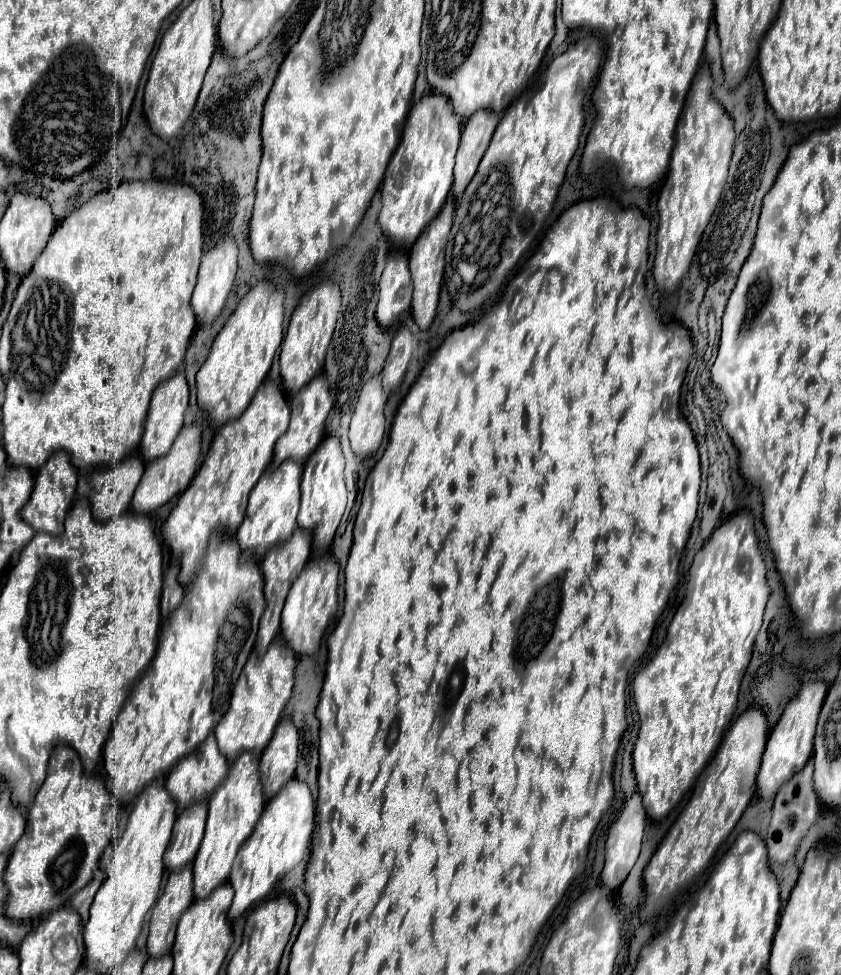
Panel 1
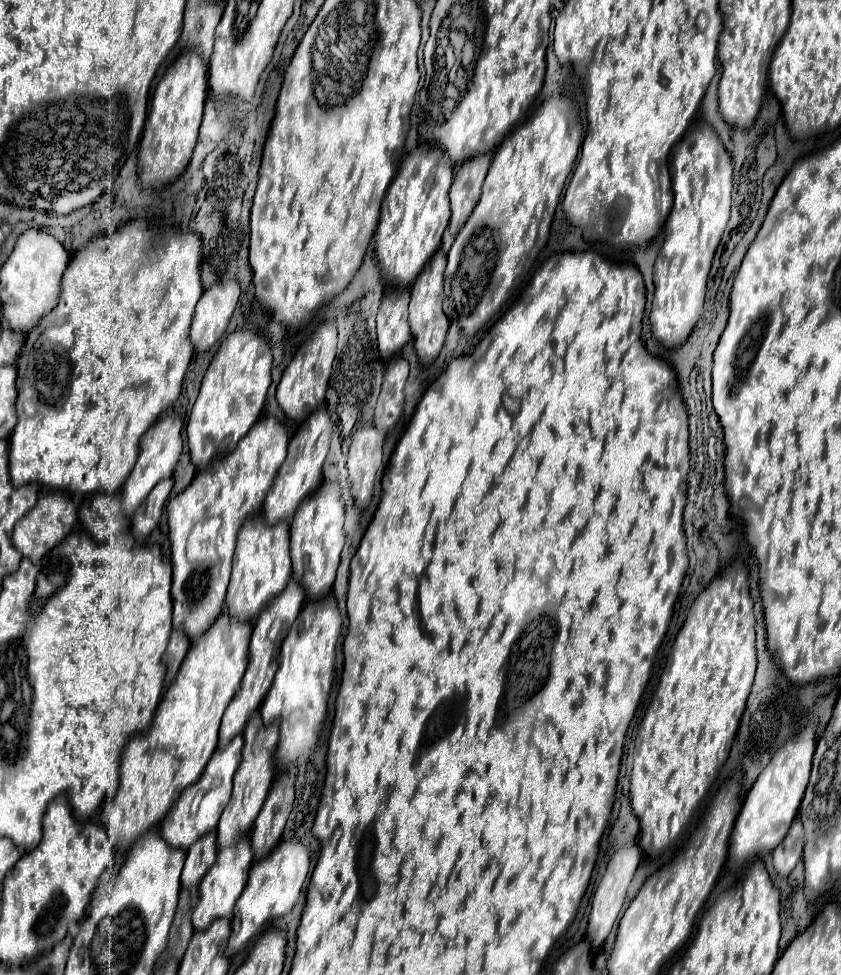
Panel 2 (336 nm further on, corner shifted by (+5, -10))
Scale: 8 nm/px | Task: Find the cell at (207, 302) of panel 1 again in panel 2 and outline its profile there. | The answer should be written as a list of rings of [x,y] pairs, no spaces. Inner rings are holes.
[[[221,280],[201,296],[191,322],[189,340],[197,354],[205,354],[227,330],[231,314],[237,306],[241,288],[237,280]]]

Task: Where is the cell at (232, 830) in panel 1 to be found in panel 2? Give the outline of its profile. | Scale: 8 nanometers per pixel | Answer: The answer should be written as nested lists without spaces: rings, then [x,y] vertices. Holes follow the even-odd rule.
[[[249,838],[243,840],[243,844],[235,844],[231,848],[221,848],[217,852],[215,864],[209,868],[209,872],[205,874],[205,878],[199,886],[199,902],[193,910],[195,930],[209,928],[209,924],[217,918],[233,918],[233,906],[247,884],[251,864],[253,864],[253,848],[251,848]]]

